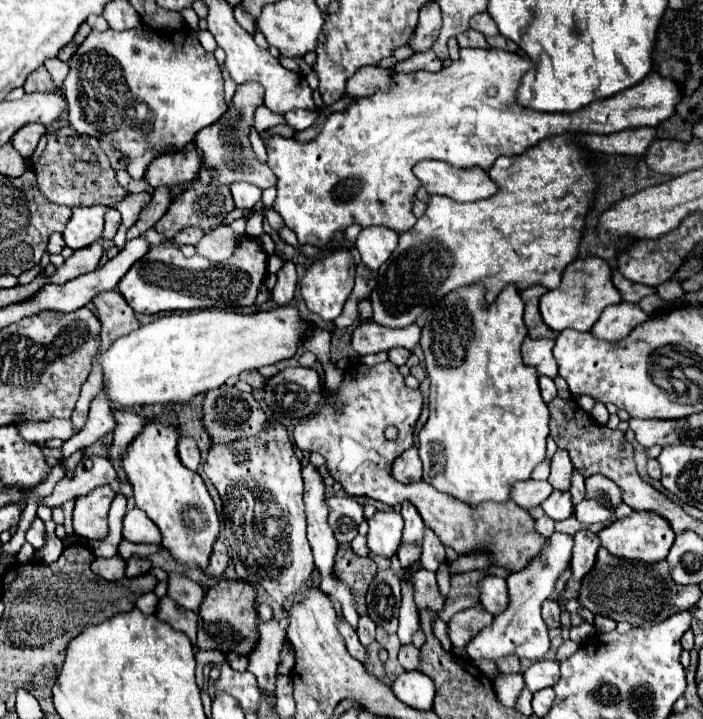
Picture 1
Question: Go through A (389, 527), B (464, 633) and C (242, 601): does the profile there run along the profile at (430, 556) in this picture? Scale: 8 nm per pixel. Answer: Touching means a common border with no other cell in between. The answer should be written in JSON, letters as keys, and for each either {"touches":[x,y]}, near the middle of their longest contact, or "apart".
{"A":"apart","B":"apart","C":"apart"}

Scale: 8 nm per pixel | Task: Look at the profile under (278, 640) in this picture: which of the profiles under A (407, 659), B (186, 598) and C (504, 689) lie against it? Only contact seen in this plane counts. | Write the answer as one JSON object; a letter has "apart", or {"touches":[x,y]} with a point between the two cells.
{"A":"apart","B":"apart","C":"apart"}

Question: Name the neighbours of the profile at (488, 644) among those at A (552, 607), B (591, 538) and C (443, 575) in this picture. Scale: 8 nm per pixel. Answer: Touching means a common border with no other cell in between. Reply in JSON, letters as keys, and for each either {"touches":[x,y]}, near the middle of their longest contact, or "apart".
{"A":{"touches":[541,615]},"B":{"touches":[571,550]},"C":"apart"}

